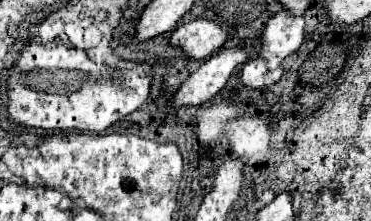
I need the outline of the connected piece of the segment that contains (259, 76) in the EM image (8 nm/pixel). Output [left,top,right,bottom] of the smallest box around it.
[239,58,283,88]

